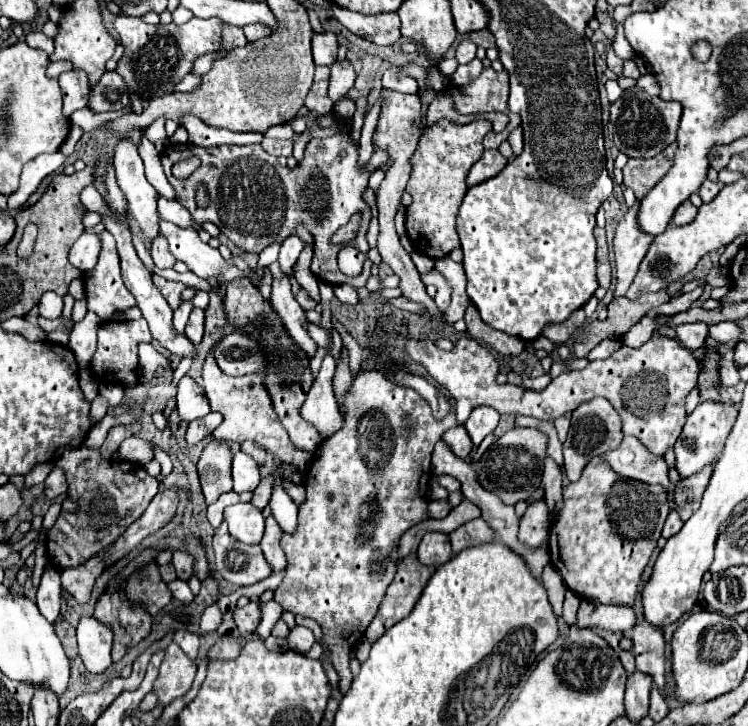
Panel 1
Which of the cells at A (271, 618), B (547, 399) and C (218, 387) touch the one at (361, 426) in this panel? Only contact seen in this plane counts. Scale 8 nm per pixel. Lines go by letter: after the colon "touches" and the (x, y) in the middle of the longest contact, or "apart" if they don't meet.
A: touches (279, 604)
B: touches (455, 413)
C: touches (309, 462)

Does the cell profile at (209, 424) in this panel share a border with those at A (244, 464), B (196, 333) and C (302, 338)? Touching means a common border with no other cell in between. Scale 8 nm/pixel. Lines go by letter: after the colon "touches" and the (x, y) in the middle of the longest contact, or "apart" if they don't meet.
A: apart
B: apart
C: apart

